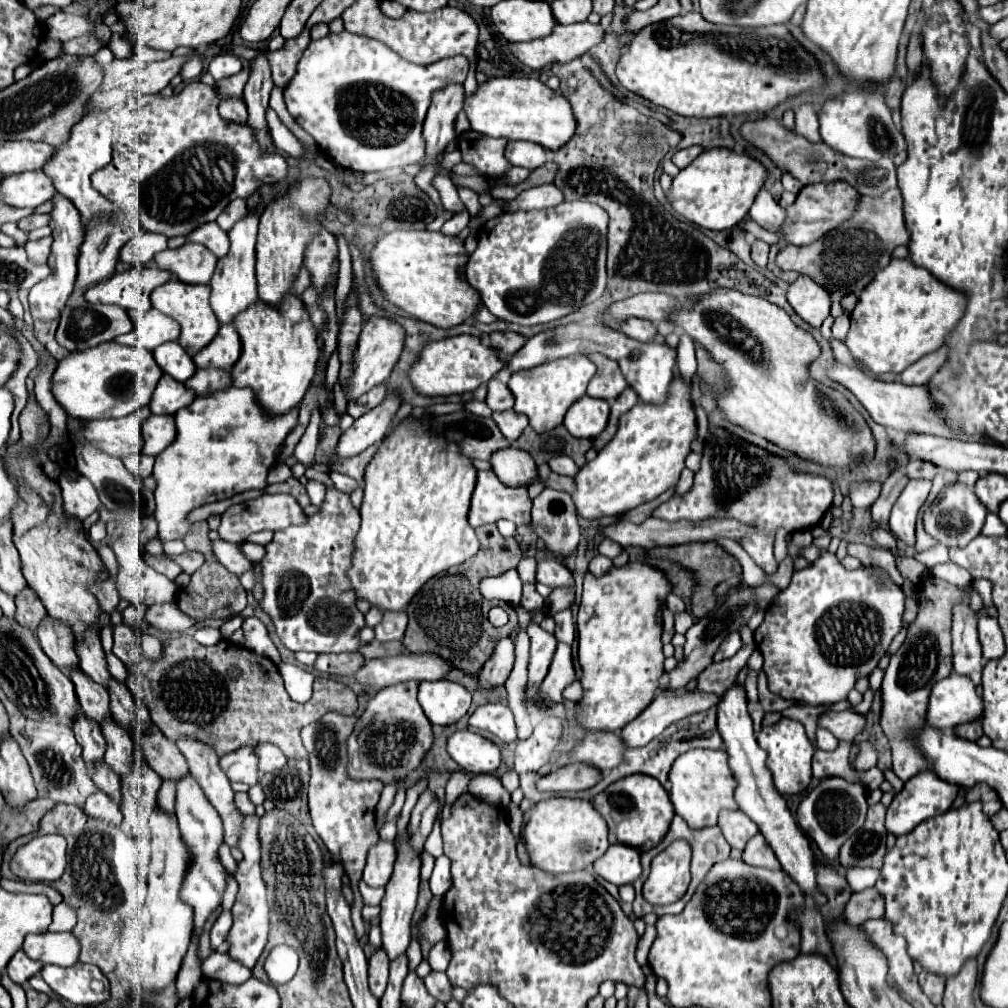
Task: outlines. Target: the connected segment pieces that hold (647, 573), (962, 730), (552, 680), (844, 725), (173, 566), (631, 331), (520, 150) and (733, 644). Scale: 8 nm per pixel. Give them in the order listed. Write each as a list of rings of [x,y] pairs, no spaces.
[[[627,563],[623,567],[611,567],[607,573],[627,573],[627,575],[593,575],[587,571],[583,581],[583,597],[577,613],[577,633],[579,633],[579,665],[581,665],[581,685],[583,699],[577,705],[577,723],[589,731],[621,731],[629,721],[633,721],[659,691],[659,677],[663,675],[663,605],[673,585],[667,575],[645,563]]]
[[[981,719],[969,723],[969,725],[959,725],[955,729],[955,735],[961,737],[961,739],[967,739],[967,741],[977,741],[981,735],[983,735],[983,729],[981,729]]]
[[[557,645],[553,663],[549,667],[549,673],[541,685],[541,701],[547,707],[553,707],[555,703],[561,703],[561,693],[567,685],[571,685],[577,679],[575,667],[573,667],[573,655],[569,645]]]
[[[847,709],[847,711],[831,711],[831,713],[825,713],[823,717],[819,717],[817,725],[819,727],[825,727],[829,729],[837,739],[843,739],[843,741],[853,741],[857,733],[863,731],[865,727],[865,715],[861,713],[855,713],[853,709]]]
[[[143,551],[143,555],[145,555],[145,561],[149,567],[153,567],[155,571],[163,573],[169,579],[175,579],[181,573],[181,567],[171,557],[167,557],[165,553],[163,555],[149,555],[147,551]]]
[[[629,317],[629,319],[625,319],[625,321],[621,323],[621,331],[627,333],[629,337],[637,339],[637,341],[647,343],[647,341],[651,341],[653,335],[657,333],[657,327],[655,327],[655,323],[651,323],[651,321],[645,321],[645,319],[639,319],[639,317]]]
[[[509,141],[505,149],[505,157],[509,159],[511,165],[519,165],[533,171],[547,161],[549,153],[545,147],[531,141]]]
[[[733,633],[733,635],[729,635],[723,643],[721,643],[721,647],[717,649],[717,653],[713,655],[713,661],[723,661],[723,659],[729,659],[729,657],[733,657],[735,653],[737,653],[737,649],[741,649],[741,637],[739,637],[739,633]]]

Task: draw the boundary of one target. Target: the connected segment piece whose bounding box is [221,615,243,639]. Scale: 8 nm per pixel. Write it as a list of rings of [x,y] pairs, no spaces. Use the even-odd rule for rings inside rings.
[[[241,615],[227,619],[227,621],[221,625],[221,633],[223,633],[223,637],[227,639],[227,637],[229,637],[233,631],[237,631],[241,625],[243,625],[243,617],[241,617]]]

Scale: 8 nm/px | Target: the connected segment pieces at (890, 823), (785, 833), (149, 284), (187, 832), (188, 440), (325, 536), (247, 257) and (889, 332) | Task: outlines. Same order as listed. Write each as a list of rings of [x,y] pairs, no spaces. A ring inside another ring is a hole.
[[[929,769],[917,773],[915,777],[911,777],[911,779],[905,783],[905,787],[903,787],[899,793],[895,793],[891,805],[887,807],[887,821],[885,821],[887,831],[893,833],[895,837],[913,831],[921,821],[945,813],[945,811],[953,805],[957,793],[959,793],[959,787],[953,785],[953,783],[947,783],[947,781],[939,779],[937,773],[933,773],[933,771],[929,771]]]
[[[733,683],[727,689],[727,693],[721,697],[721,703],[717,705],[717,709],[719,709],[717,711],[717,727],[725,741],[725,749],[729,755],[729,767],[733,769],[733,777],[737,781],[735,801],[737,801],[739,809],[743,813],[747,813],[747,817],[751,817],[757,823],[759,831],[765,835],[767,843],[775,851],[783,871],[789,873],[801,885],[801,889],[813,897],[813,901],[817,905],[823,905],[825,897],[819,893],[817,881],[815,881],[817,873],[815,873],[815,863],[813,863],[813,851],[809,847],[807,837],[795,823],[791,811],[787,809],[785,799],[773,785],[771,771],[765,765],[767,753],[757,745],[757,739],[753,733],[753,721],[747,711],[747,699],[745,699],[743,689],[737,683]]]
[[[131,267],[125,273],[115,273],[107,281],[101,281],[85,291],[85,299],[89,303],[109,303],[119,305],[127,311],[145,313],[151,309],[149,295],[155,287],[167,283],[171,279],[169,271],[159,267]]]
[[[187,773],[185,777],[177,779],[177,799],[175,799],[175,815],[179,819],[179,829],[183,833],[183,841],[187,843],[191,851],[191,869],[185,877],[185,883],[181,887],[181,899],[189,903],[195,911],[195,927],[201,933],[201,927],[205,925],[211,911],[221,905],[221,897],[225,891],[225,873],[219,863],[219,843],[223,839],[223,823],[219,819],[219,813],[205,797],[203,789],[199,787],[197,779]]]
[[[227,387],[223,391],[215,391],[213,395],[207,397],[197,397],[193,405],[181,409],[175,415],[177,423],[177,439],[155,457],[155,467],[153,467],[153,477],[157,481],[155,489],[155,517],[159,523],[159,535],[163,541],[173,541],[173,539],[183,539],[185,533],[189,531],[189,521],[185,521],[187,513],[191,509],[197,509],[201,505],[229,499],[237,493],[249,491],[249,489],[263,489],[267,487],[267,473],[277,461],[277,451],[283,445],[285,437],[289,431],[297,427],[297,417],[299,417],[299,407],[291,409],[285,415],[269,417],[261,403],[257,401],[253,389],[239,389],[239,387]]]
[[[327,489],[325,503],[319,513],[309,517],[309,525],[277,531],[265,547],[267,553],[261,561],[265,599],[261,607],[271,617],[287,649],[315,653],[359,651],[359,631],[365,627],[365,617],[355,607],[357,597],[347,577],[357,529],[359,511],[351,505],[349,495]]]
[[[249,211],[229,229],[229,253],[217,261],[217,269],[211,277],[211,307],[219,323],[233,323],[233,317],[245,311],[251,303],[257,301],[257,279],[255,279],[255,237],[257,237],[259,215]]]
[[[893,259],[885,269],[877,273],[877,277],[869,283],[869,289],[863,289],[859,303],[851,313],[851,329],[845,339],[845,345],[851,349],[855,359],[859,359],[871,373],[893,373],[899,375],[903,369],[919,361],[919,357],[937,351],[947,333],[955,329],[957,321],[961,321],[967,305],[967,295],[957,289],[937,281],[929,271],[913,267],[909,259]]]

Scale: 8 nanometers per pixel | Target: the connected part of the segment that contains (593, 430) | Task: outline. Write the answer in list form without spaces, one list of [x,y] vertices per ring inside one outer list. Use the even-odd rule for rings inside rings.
[[[581,397],[571,405],[565,417],[565,427],[573,437],[587,437],[593,439],[597,437],[609,419],[609,401],[605,399],[595,399],[595,397]]]

